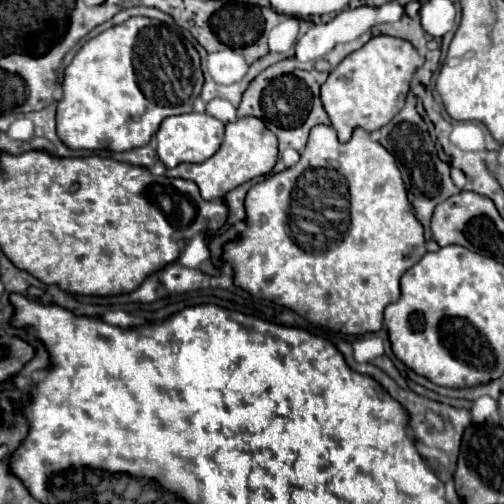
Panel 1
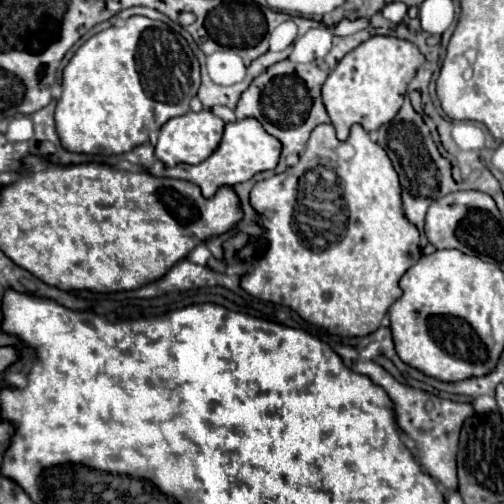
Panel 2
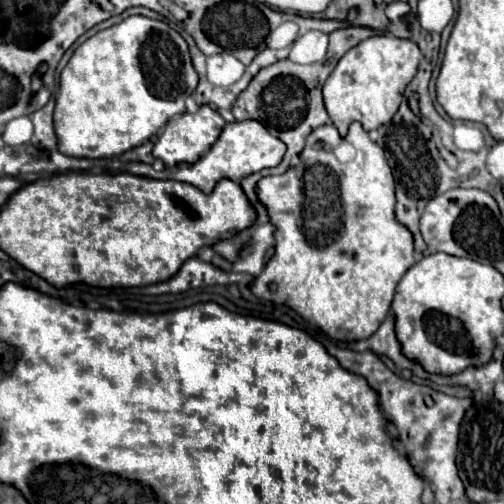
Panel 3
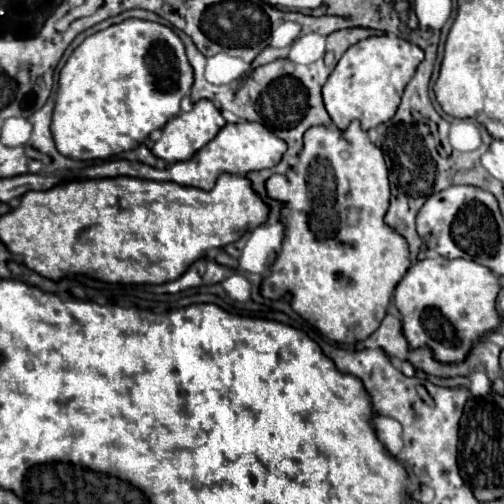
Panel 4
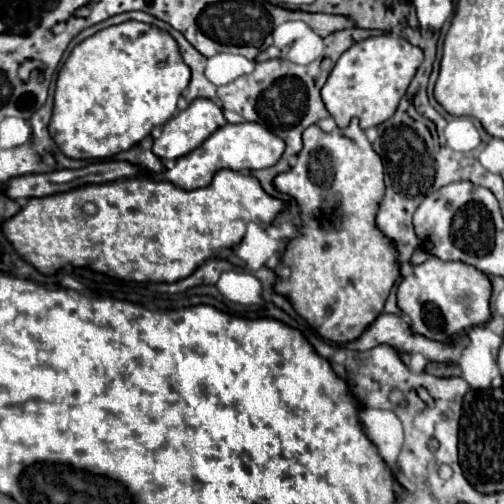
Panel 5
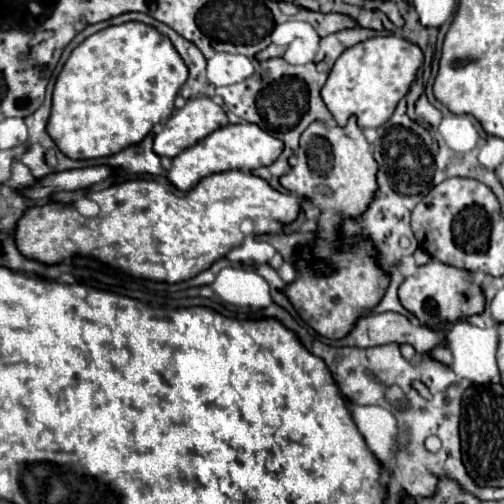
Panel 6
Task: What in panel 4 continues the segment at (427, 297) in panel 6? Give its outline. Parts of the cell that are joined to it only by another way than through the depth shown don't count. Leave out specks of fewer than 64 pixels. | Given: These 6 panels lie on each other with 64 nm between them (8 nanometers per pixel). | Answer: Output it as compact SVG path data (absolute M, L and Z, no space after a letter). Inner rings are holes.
M424 258L414 262L398 282L394 304L402 314L402 334L412 350L428 346L442 364L464 362L474 346L494 332L502 318L496 310L500 276L490 268L464 258Z

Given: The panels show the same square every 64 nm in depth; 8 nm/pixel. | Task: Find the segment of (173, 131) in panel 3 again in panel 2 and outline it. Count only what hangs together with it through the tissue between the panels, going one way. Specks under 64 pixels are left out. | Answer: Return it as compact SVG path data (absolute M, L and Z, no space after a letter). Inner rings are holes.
M210 110L204 112L188 112L184 116L176 116L168 120L160 128L158 144L156 144L156 158L164 162L166 166L176 166L176 164L200 164L206 160L220 144L224 132L224 122L216 118Z

